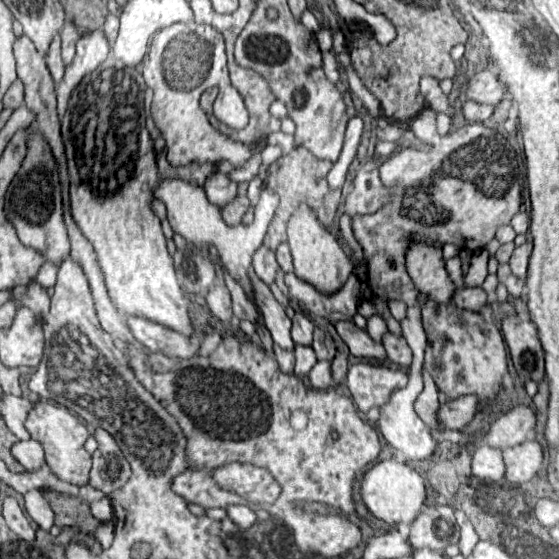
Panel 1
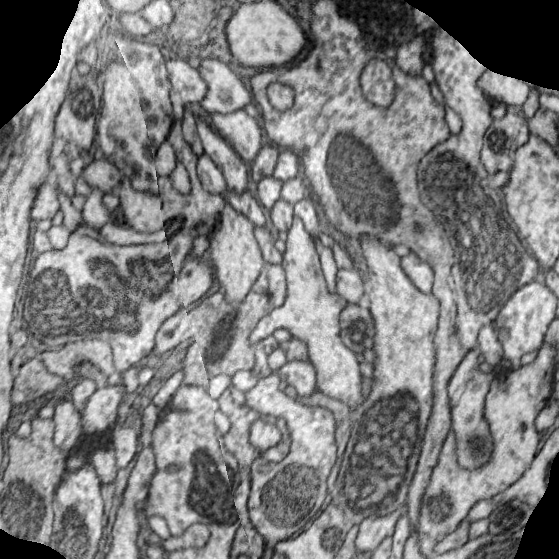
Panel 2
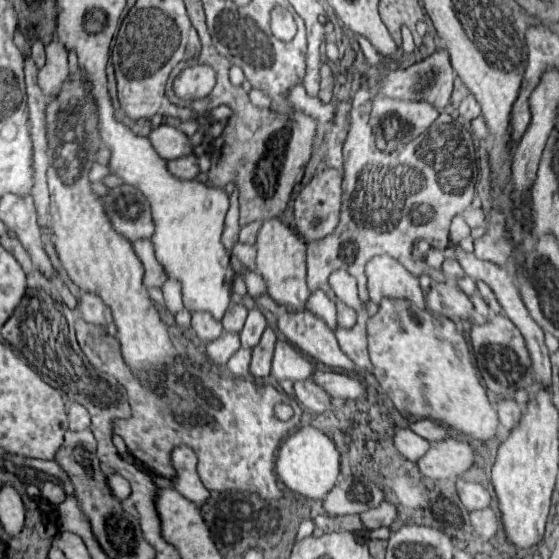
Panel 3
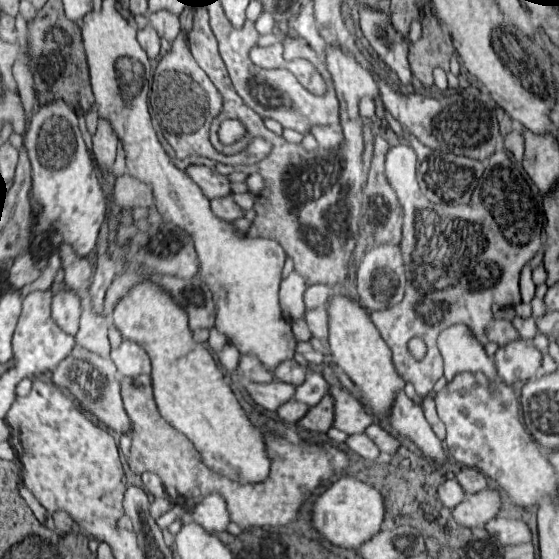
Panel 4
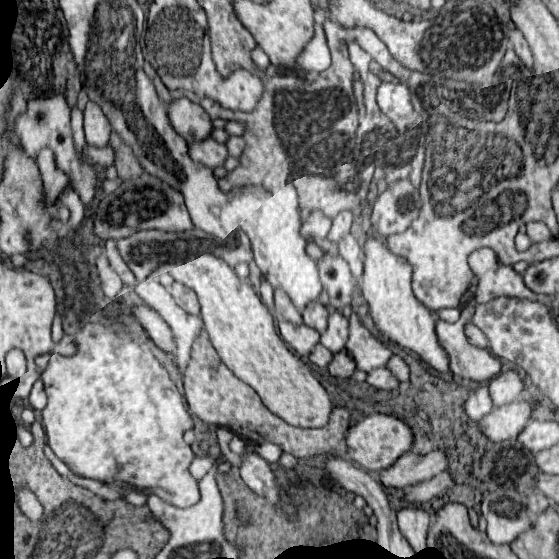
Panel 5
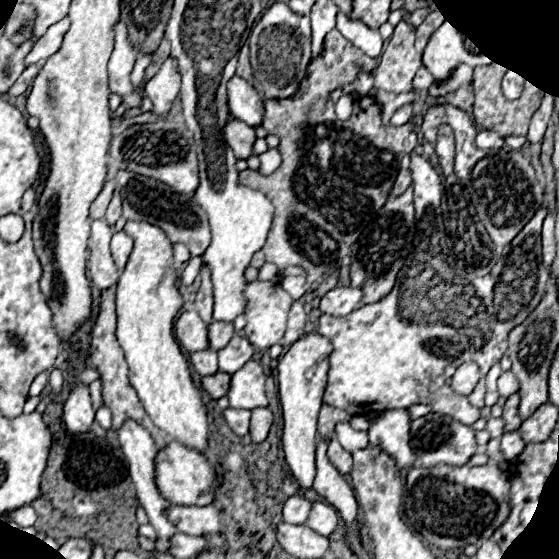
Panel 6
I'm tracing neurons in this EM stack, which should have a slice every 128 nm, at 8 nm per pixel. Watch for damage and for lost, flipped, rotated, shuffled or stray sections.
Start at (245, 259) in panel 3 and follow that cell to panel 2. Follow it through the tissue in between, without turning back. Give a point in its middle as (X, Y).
(277, 286)

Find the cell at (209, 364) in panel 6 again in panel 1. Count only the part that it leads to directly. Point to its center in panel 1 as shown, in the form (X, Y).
(322, 377)

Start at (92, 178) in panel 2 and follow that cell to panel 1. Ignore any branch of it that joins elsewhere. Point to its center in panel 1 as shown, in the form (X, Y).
(472, 299)

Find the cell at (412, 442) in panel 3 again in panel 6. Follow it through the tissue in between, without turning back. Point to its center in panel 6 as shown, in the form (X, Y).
(296, 511)

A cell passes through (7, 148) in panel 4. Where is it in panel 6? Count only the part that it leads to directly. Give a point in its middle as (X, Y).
(49, 44)

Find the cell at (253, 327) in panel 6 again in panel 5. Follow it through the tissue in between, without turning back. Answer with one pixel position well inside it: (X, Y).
(334, 275)

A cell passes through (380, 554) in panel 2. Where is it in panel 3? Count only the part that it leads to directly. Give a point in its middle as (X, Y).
(37, 46)

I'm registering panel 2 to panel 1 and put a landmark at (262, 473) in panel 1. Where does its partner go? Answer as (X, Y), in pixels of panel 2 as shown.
(365, 92)

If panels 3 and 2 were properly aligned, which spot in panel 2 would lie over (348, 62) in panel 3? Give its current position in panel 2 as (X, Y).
(116, 433)

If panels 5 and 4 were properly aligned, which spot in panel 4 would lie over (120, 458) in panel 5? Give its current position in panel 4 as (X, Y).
(75, 499)

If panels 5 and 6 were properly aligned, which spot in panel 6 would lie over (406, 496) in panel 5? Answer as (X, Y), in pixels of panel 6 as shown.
(198, 551)

